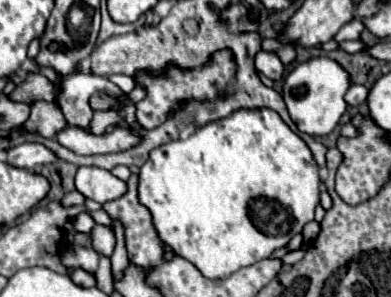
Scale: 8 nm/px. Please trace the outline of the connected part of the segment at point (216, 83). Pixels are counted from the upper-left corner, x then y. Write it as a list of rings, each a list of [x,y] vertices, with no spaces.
[[[230,51],[214,53],[212,63],[206,65],[204,69],[198,69],[198,71],[180,71],[180,69],[170,67],[170,71],[168,71],[166,77],[150,77],[146,73],[140,73],[138,79],[144,81],[144,85],[148,89],[148,95],[140,103],[136,103],[138,123],[144,129],[152,129],[152,127],[160,125],[166,119],[168,111],[176,103],[180,103],[184,99],[190,99],[190,97],[194,97],[194,99],[214,99],[218,93],[222,93],[228,87],[228,83],[232,81],[234,73],[236,73],[236,65],[234,65],[234,57],[232,57]]]

